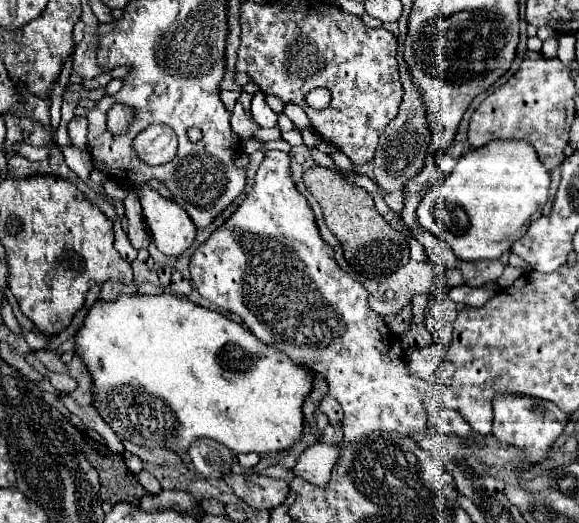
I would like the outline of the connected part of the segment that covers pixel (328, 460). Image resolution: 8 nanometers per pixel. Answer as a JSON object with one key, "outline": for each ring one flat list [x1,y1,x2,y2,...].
{"outline":[[316,442,316,444,308,446,298,456,292,472,294,472,294,476,300,476,302,480,306,480,314,486,322,486,322,484,328,484,330,472,332,472,332,466,336,460,338,460,338,448,336,446]]}

